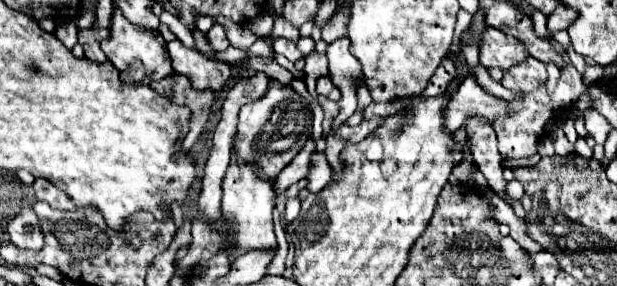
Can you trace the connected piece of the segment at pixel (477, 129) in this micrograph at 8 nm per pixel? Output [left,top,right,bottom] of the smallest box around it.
[466,117,506,193]

